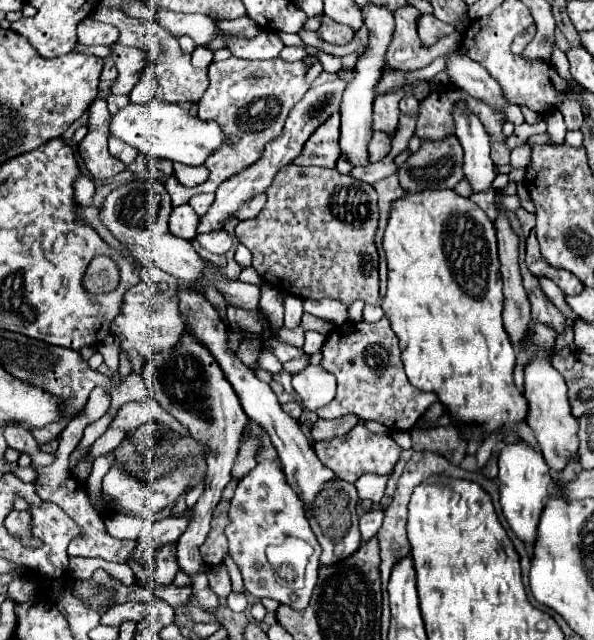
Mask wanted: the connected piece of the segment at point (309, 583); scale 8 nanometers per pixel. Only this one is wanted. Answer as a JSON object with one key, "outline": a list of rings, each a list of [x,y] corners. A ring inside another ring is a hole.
{"outline":[[[275,460],[257,462],[257,466],[239,480],[235,496],[231,498],[229,520],[231,522],[225,528],[225,534],[229,540],[229,554],[233,556],[235,564],[243,574],[245,590],[257,598],[265,598],[265,596],[275,598],[281,604],[287,604],[295,610],[303,610],[309,604],[311,592],[315,588],[321,546],[305,516],[303,500],[299,498],[299,494],[295,494],[295,490],[283,476],[283,470],[277,466]],[[291,536],[305,540],[315,550],[315,564],[307,566],[303,580],[283,580],[283,576],[269,564],[265,556],[265,550],[269,544],[283,544],[285,538],[291,538]]]}

